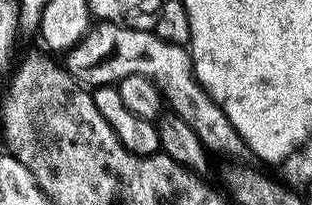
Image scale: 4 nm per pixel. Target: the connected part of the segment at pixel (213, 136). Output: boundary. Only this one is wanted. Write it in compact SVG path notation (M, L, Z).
M113 21L95 22L86 35L65 52L64 66L73 79L90 89L117 85L124 77L132 75L148 77L158 86L158 94L165 106L189 125L209 152L234 151L240 147L232 121L228 121L224 109L220 109L220 105L216 105L216 101L212 101L212 97L198 84L189 50L164 41L153 30L141 31L138 27Z

